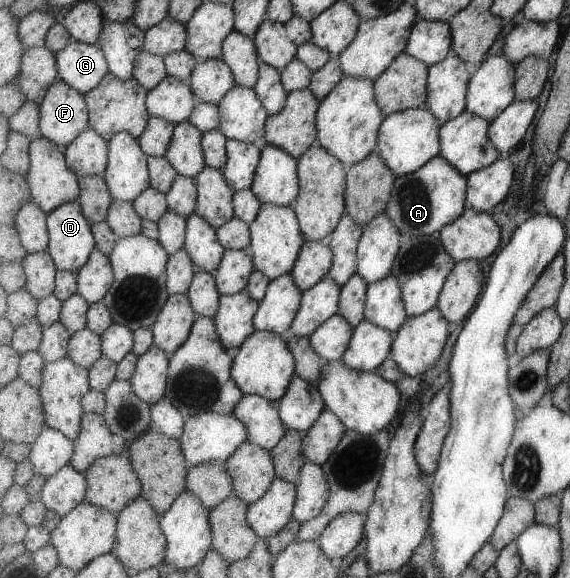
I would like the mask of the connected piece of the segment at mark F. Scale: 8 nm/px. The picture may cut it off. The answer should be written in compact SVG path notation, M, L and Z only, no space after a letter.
M63 79L50 85L40 104L40 128L42 137L63 148L93 128L85 93Z

